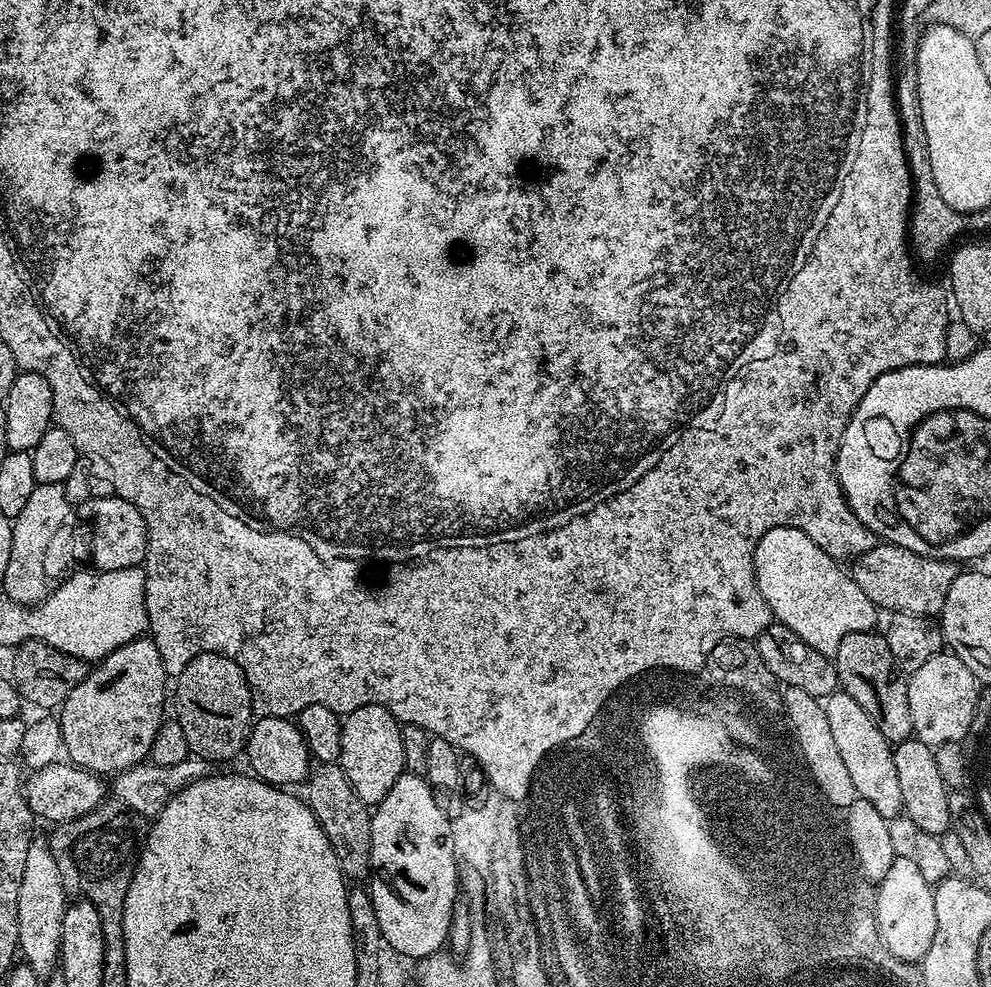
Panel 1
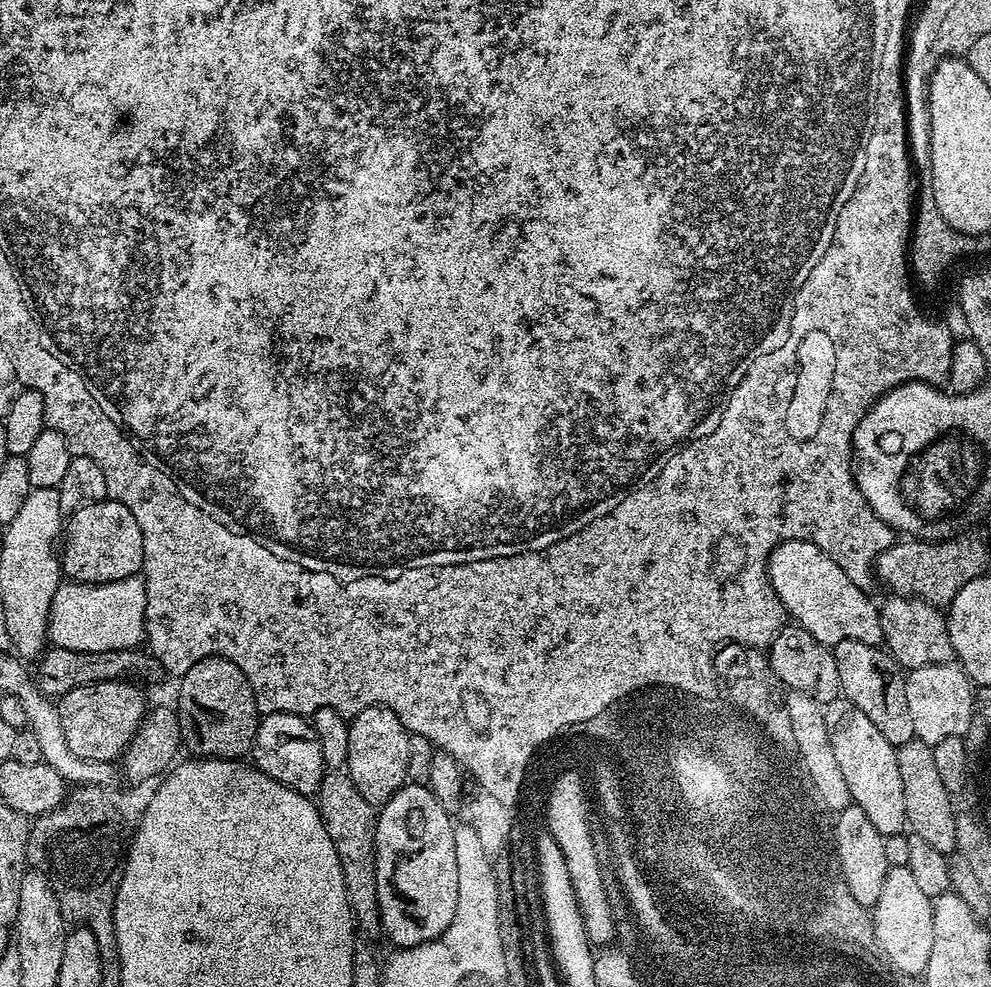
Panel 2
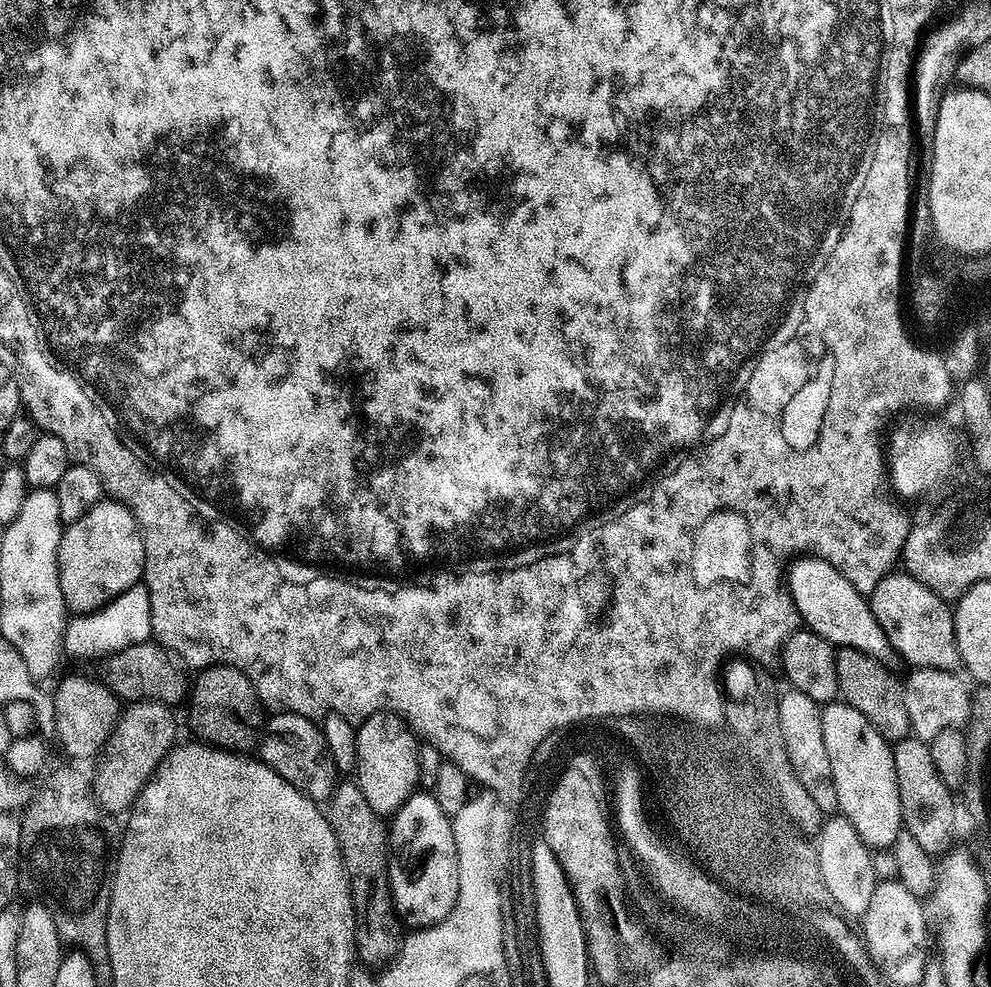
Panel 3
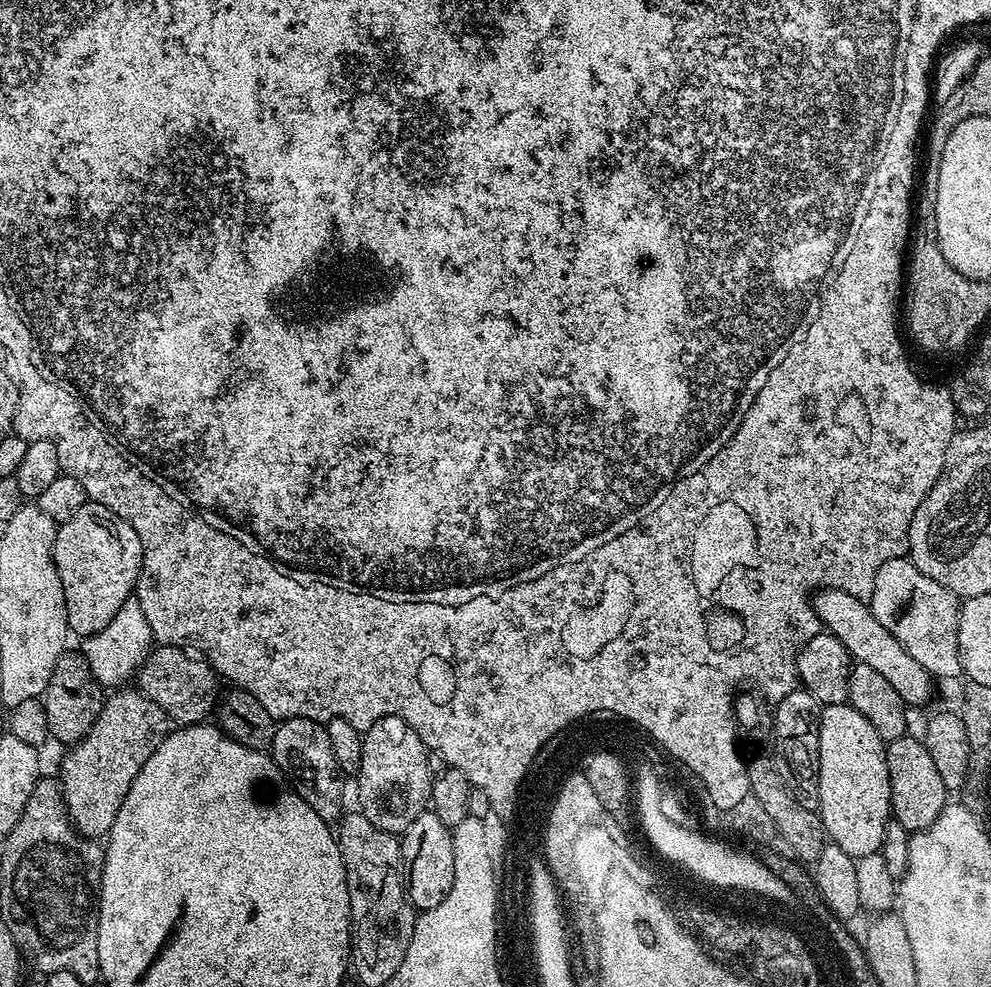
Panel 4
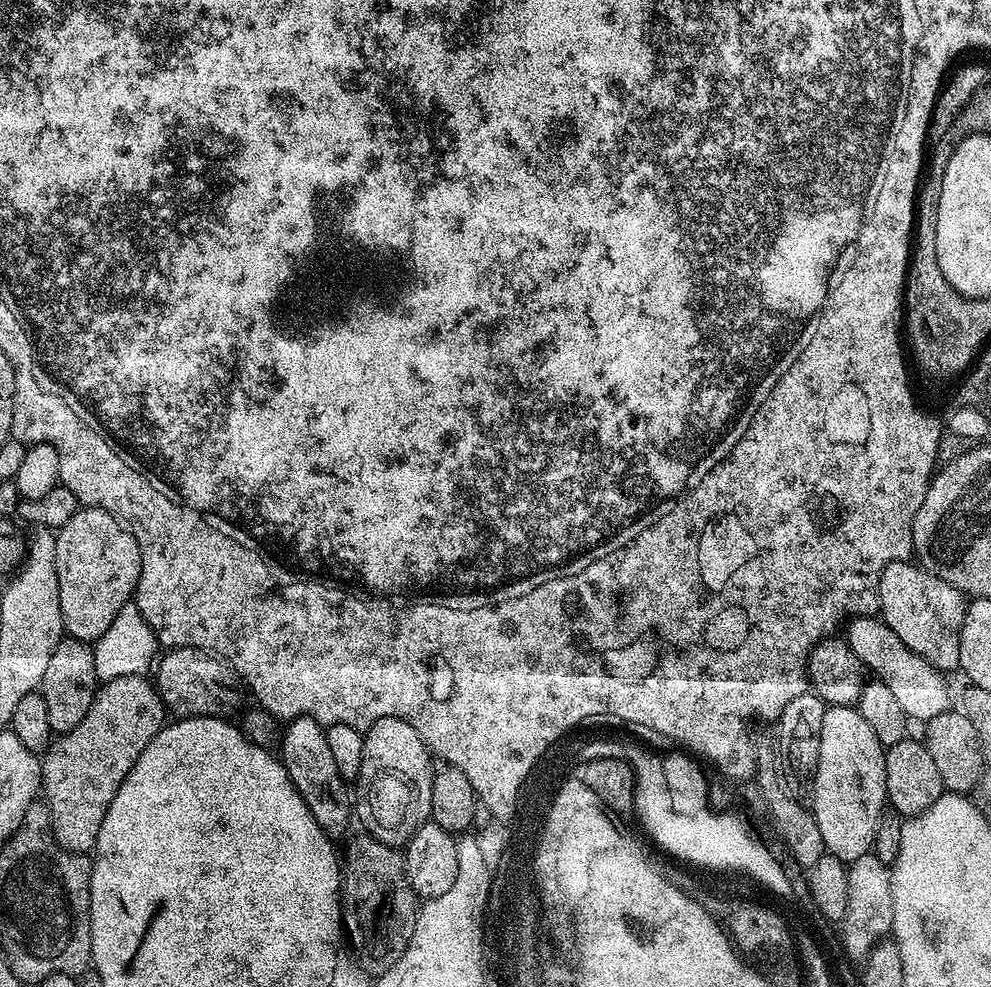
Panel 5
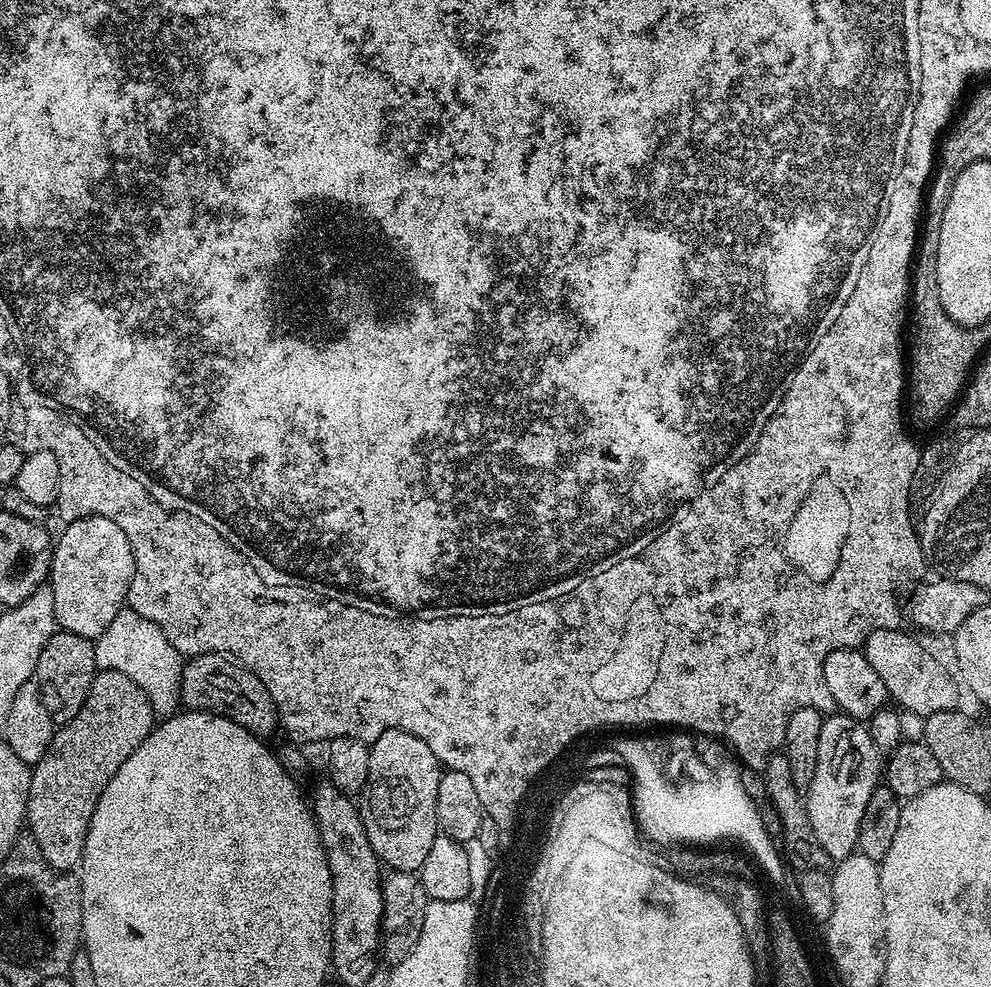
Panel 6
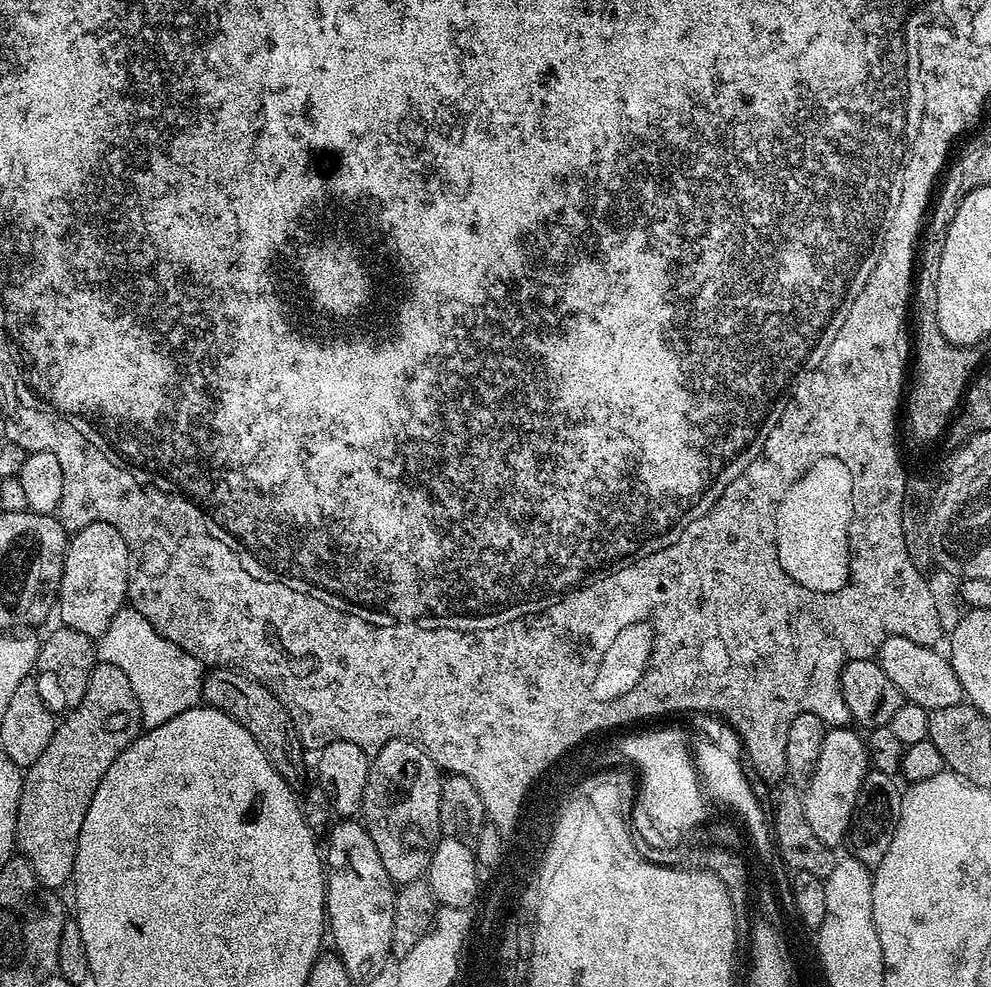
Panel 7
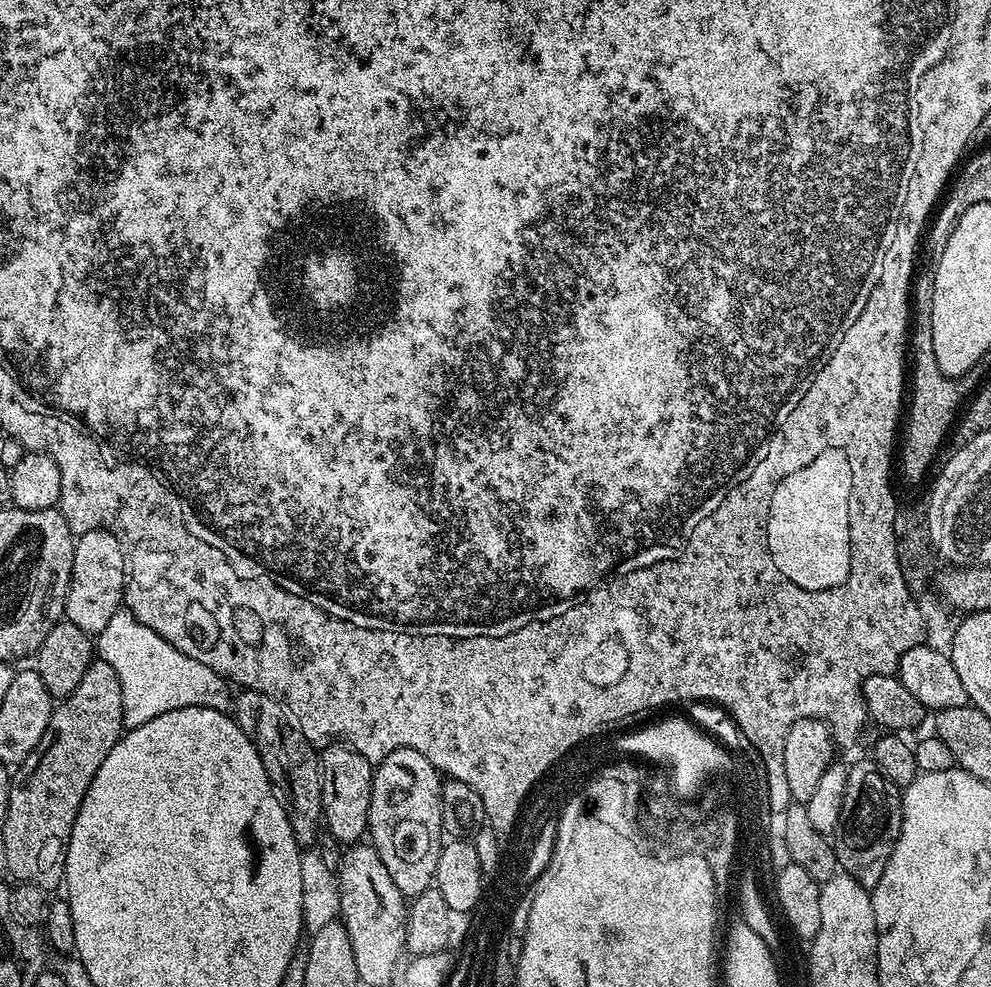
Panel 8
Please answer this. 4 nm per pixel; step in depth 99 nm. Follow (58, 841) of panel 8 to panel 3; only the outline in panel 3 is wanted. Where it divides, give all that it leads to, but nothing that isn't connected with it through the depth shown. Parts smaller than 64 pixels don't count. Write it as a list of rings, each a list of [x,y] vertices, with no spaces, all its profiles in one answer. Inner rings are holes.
[[[138,700],[129,703],[116,717],[112,733],[105,740],[95,761],[96,773],[91,773],[90,776],[94,799],[105,812],[127,813],[162,758],[177,743],[176,720],[172,717],[172,712],[169,705],[161,704],[158,700]]]

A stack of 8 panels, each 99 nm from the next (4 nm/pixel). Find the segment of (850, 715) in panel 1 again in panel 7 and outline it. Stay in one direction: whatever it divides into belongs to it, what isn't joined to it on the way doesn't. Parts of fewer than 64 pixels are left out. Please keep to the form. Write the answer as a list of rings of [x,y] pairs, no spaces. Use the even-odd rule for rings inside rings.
[[[852,726],[828,728],[825,731],[822,754],[818,754],[818,766],[814,766],[814,774],[802,792],[810,830],[814,830],[815,836],[820,836],[825,846],[833,850],[845,843],[848,828],[852,824],[854,806],[858,802],[858,790],[864,775],[870,771],[868,746],[865,737],[859,734]]]

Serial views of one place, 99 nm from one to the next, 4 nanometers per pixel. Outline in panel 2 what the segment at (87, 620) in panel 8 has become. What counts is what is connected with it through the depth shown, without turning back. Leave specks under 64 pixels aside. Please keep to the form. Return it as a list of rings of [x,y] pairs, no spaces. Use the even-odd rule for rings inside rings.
[[[106,499],[94,506],[82,506],[82,510],[71,513],[66,524],[66,539],[62,544],[62,572],[69,581],[78,584],[109,584],[127,576],[137,575],[144,567],[144,539],[138,526],[138,518],[130,514],[122,502]]]

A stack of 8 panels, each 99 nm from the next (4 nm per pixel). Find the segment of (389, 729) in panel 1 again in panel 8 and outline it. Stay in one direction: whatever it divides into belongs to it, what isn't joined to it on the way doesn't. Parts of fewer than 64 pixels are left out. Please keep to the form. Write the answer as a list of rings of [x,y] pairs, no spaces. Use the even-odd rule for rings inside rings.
[[[399,748],[394,750],[389,756],[379,761],[375,765],[372,773],[372,789],[370,790],[370,810],[368,811],[368,830],[367,835],[370,837],[370,843],[376,849],[376,853],[382,858],[382,862],[386,866],[386,870],[390,870],[390,878],[394,878],[394,886],[398,886],[398,890],[406,898],[415,898],[418,894],[422,894],[427,888],[433,887],[436,879],[436,871],[438,870],[438,854],[442,847],[442,839],[445,835],[442,826],[442,802],[440,801],[440,785],[442,783],[441,773],[437,772],[435,766],[426,759],[422,754],[418,754],[418,750],[410,750],[409,748]]]

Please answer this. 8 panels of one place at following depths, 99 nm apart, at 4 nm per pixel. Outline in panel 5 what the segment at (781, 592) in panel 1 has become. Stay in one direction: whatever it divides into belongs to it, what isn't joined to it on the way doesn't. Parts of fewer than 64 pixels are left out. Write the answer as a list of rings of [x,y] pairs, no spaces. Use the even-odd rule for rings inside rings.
[[[857,616],[847,625],[846,639],[850,650],[858,654],[858,658],[864,664],[865,669],[875,679],[886,682],[886,687],[894,693],[894,698],[906,710],[909,721],[927,722],[930,718],[938,718],[938,714],[949,711],[948,684],[939,671],[937,665],[926,662],[890,626],[886,626],[883,620],[876,616]]]

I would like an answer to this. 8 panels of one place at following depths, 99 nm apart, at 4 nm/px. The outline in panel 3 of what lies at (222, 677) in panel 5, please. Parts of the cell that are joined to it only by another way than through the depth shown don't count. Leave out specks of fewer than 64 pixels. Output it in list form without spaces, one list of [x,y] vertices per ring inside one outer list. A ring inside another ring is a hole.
[[[155,642],[135,644],[126,650],[116,652],[103,661],[102,667],[104,667],[103,683],[108,685],[108,689],[121,702],[158,700],[161,704],[176,706],[176,703],[183,696],[185,699],[190,692],[190,680],[180,673],[181,665],[173,659],[167,648]]]

